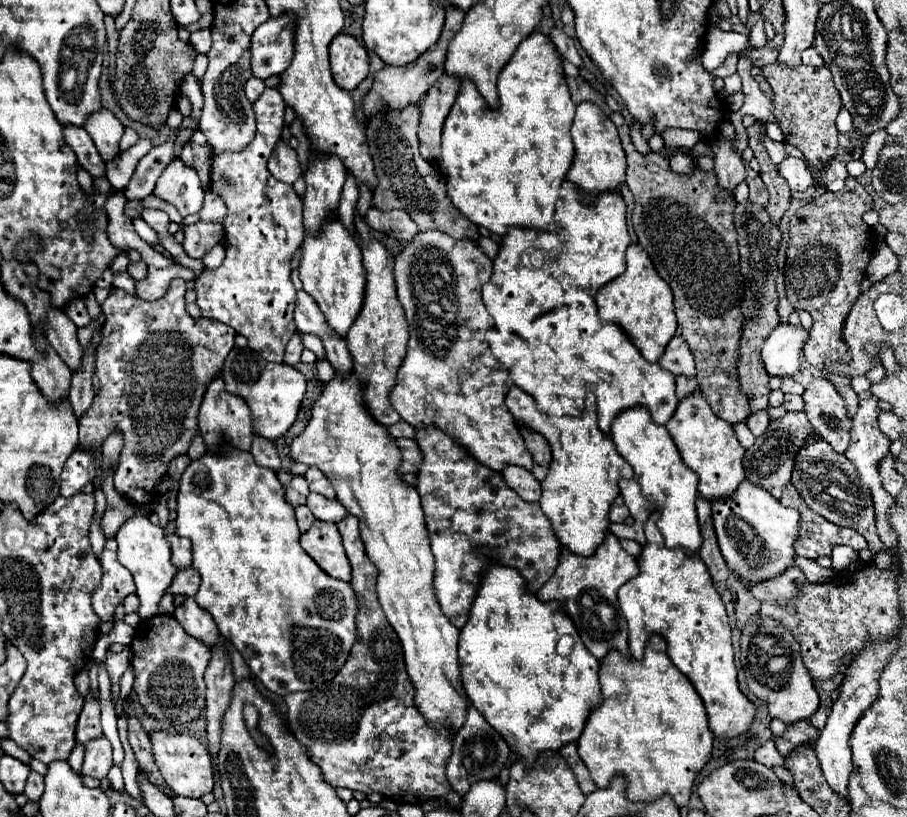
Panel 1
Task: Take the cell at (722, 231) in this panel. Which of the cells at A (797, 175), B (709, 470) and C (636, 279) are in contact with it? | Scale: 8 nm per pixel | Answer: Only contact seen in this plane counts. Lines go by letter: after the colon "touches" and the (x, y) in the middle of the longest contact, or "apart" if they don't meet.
A: apart
B: touches (712, 410)
C: touches (663, 280)

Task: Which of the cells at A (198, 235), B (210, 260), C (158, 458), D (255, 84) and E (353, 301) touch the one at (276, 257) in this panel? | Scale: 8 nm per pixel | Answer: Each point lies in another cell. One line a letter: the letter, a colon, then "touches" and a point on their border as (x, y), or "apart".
A: touches (223, 234)
B: touches (223, 259)
C: touches (221, 322)
D: touches (259, 95)
E: touches (302, 238)

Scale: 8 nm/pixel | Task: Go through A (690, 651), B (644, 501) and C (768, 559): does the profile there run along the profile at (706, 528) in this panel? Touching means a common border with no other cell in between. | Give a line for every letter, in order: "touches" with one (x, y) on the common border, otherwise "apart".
A: touches (706, 567)
B: touches (698, 524)
C: touches (716, 540)

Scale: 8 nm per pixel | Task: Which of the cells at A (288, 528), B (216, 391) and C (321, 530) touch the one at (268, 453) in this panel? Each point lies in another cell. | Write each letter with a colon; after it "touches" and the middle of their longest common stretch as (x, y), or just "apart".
A: touches (261, 464)
B: touches (251, 441)
C: apart

